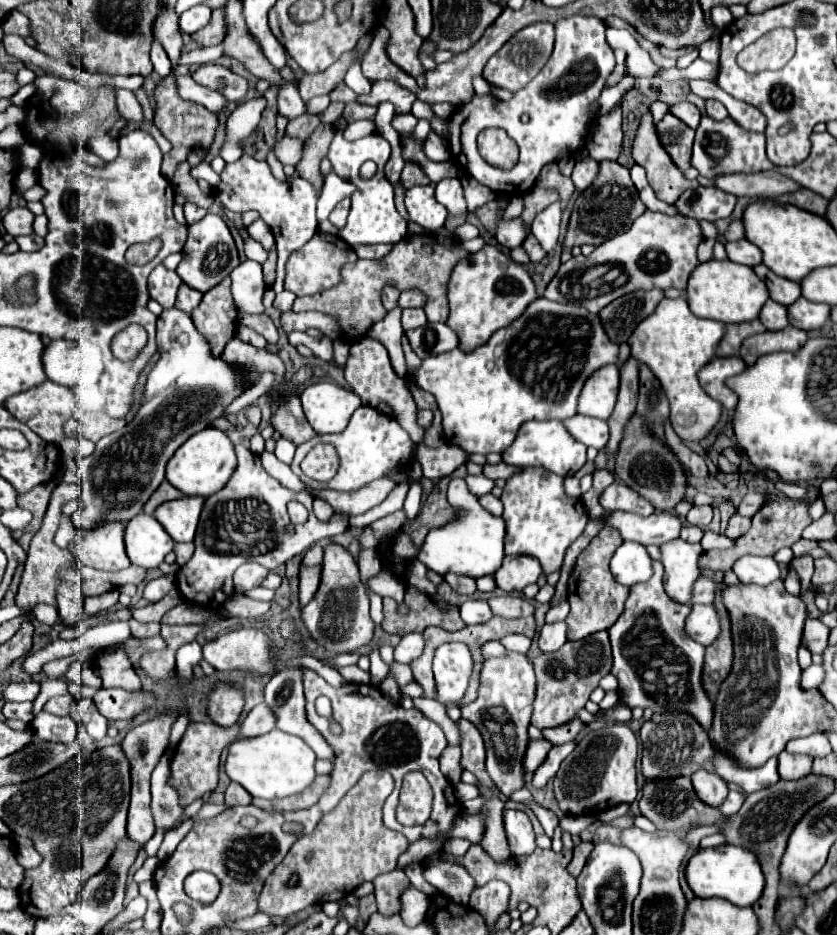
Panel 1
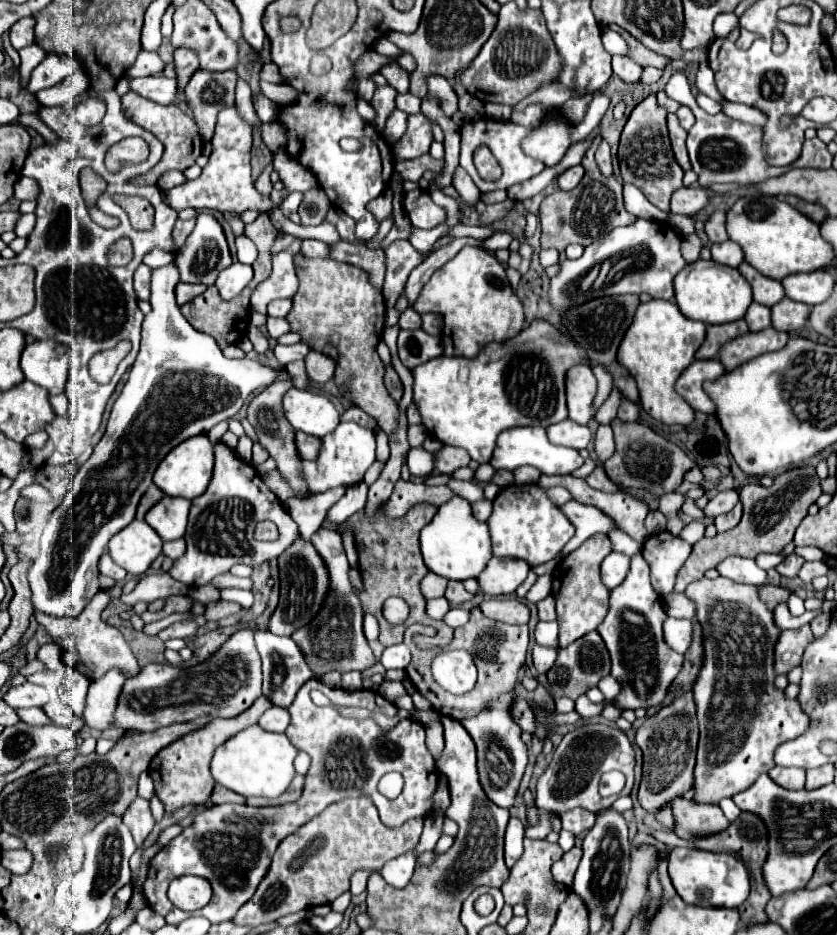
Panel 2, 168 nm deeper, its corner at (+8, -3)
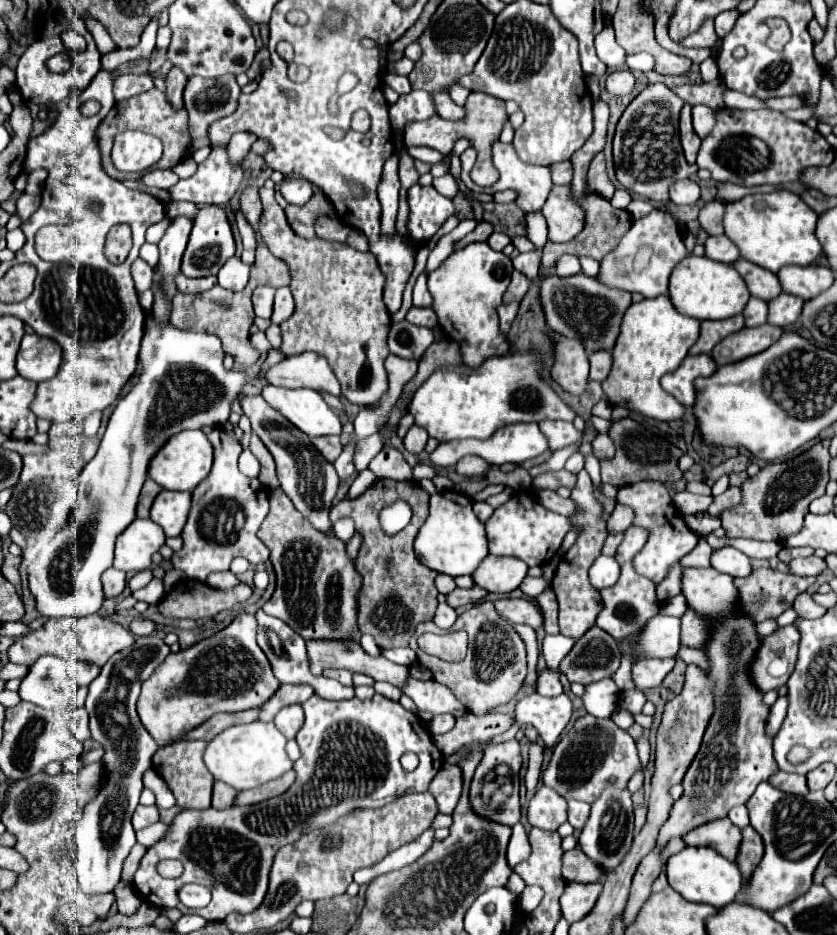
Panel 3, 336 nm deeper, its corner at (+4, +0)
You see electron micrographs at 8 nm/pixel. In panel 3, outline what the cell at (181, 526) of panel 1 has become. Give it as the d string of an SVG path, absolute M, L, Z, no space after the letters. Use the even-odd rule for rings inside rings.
M161 490L151 506L151 520L157 522L165 536L179 536L191 506L191 492Z

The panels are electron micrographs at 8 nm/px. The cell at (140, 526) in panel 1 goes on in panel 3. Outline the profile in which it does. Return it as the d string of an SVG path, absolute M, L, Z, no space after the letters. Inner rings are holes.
M133 520L129 528L119 534L115 546L115 562L117 570L125 572L141 572L151 566L151 556L165 544L165 532L153 520Z

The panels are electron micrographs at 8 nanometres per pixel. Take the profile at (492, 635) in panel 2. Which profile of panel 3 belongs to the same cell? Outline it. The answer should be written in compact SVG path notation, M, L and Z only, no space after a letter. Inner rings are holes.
M481 602L475 604L471 610L463 612L457 618L457 630L465 630L469 634L469 650L463 662L449 664L445 660L437 660L435 656L425 654L417 646L417 636L425 630L439 630L433 622L419 624L415 636L411 638L411 648L417 652L417 658L421 664L429 666L435 674L435 680L441 684L447 684L451 692L463 702L463 706L473 714L483 714L487 710L493 710L501 704L507 704L515 700L517 692L523 688L523 680L527 676L527 660L525 660L525 644L519 638L519 634L511 628L511 624L501 618L493 606L493 602Z

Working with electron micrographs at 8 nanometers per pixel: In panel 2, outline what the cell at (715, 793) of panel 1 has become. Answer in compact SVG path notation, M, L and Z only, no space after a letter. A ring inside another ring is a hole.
M675 797L673 799L675 811L675 827L677 835L683 839L695 839L695 835L709 835L727 827L727 819L719 805L713 803L697 803L693 799Z

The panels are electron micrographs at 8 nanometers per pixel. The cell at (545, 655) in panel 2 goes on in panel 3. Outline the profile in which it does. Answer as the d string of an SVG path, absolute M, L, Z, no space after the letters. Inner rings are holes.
M545 670L539 674L537 680L537 694L541 696L559 696L563 692L563 686L559 682L557 670Z

